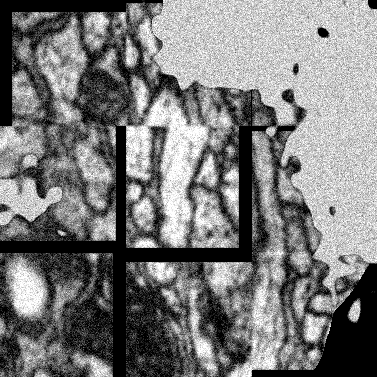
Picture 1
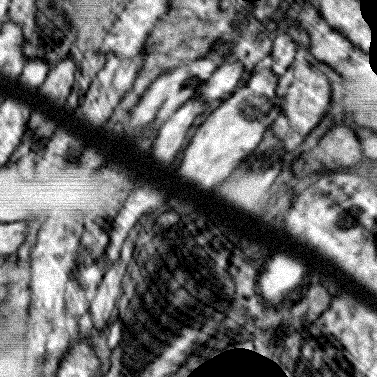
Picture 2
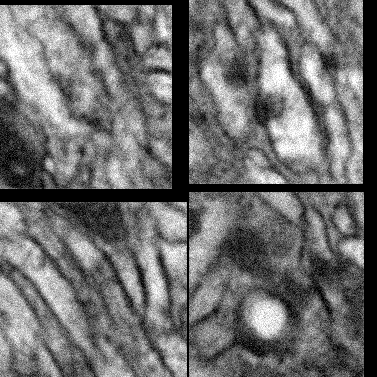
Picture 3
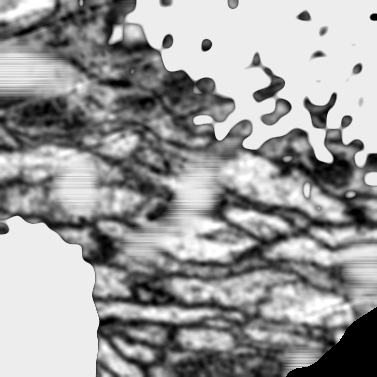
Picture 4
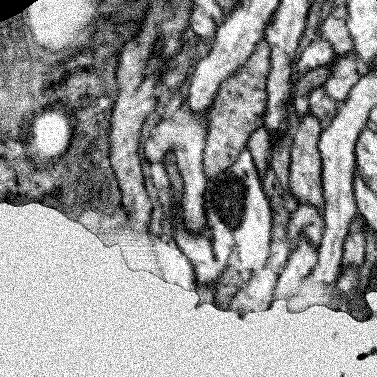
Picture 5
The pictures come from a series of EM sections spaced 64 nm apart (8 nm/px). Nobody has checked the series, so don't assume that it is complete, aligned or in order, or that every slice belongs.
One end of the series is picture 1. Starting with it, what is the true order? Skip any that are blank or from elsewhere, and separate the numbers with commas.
1, 2, 3, 4, 5

